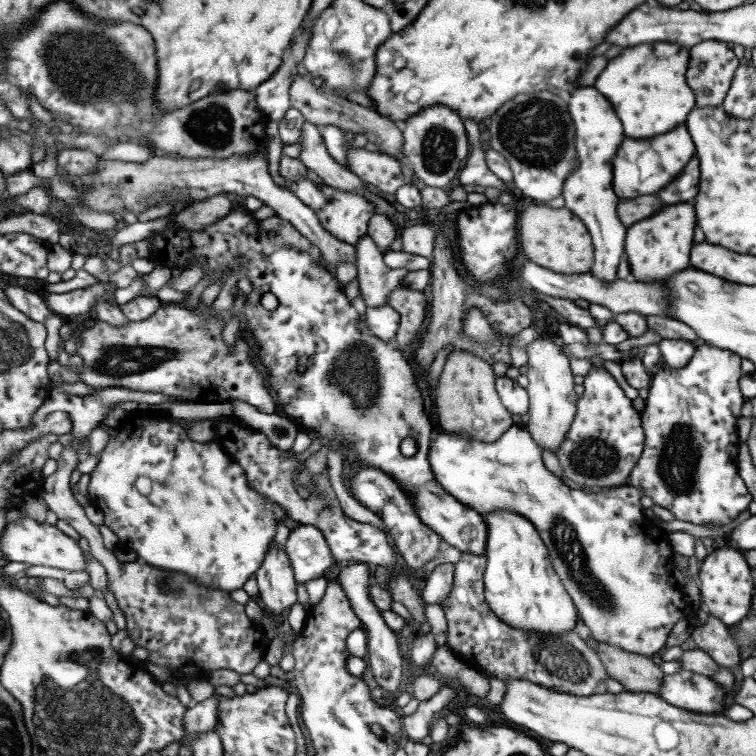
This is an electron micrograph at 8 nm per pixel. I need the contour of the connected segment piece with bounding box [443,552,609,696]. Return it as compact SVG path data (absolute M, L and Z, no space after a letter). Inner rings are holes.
M465 554L457 564L459 572L455 574L455 586L443 612L447 618L447 646L469 666L479 670L479 674L491 674L499 680L521 678L535 682L547 690L571 696L597 696L605 694L605 680L609 678L603 664L597 658L597 652L585 646L585 642L571 630L557 638L541 638L521 628L513 628L501 622L487 606L483 596L483 570L485 554Z

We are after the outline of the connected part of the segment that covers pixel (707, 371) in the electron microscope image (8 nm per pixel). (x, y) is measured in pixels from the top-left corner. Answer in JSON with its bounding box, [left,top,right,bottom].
[627,342,753,528]

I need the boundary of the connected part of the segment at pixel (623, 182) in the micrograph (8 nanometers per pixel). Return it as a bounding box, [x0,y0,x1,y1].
[611,124,697,198]

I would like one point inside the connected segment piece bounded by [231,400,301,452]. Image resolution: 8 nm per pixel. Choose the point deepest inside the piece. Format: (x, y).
(282, 431)

